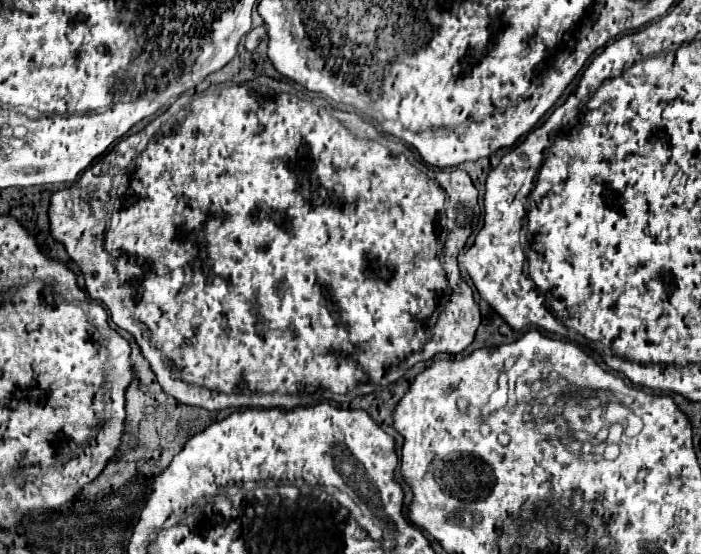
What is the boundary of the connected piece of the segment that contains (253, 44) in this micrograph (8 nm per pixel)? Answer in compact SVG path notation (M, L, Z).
M264 25L252 29L252 31L246 35L246 41L244 41L246 51L254 51L254 49L258 47L258 43L264 39L264 35L266 35L266 27L264 27Z

